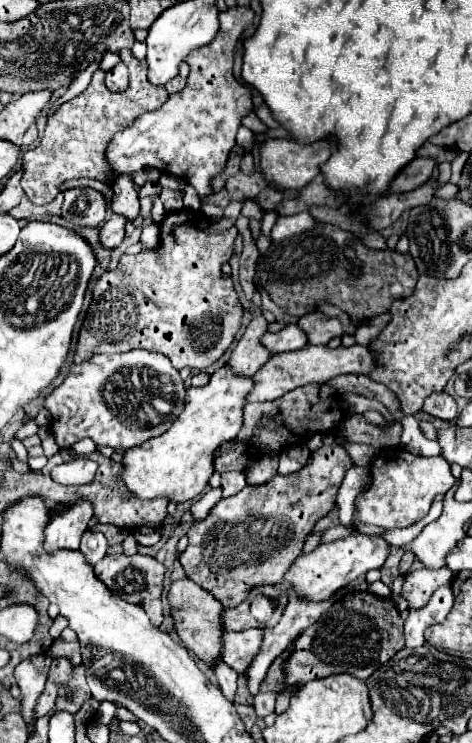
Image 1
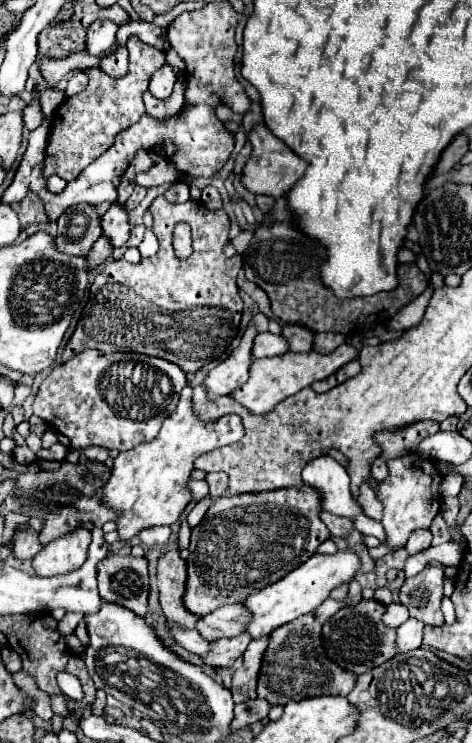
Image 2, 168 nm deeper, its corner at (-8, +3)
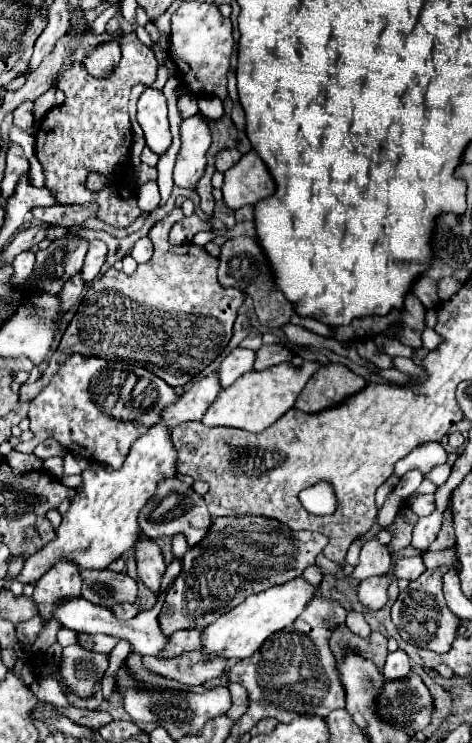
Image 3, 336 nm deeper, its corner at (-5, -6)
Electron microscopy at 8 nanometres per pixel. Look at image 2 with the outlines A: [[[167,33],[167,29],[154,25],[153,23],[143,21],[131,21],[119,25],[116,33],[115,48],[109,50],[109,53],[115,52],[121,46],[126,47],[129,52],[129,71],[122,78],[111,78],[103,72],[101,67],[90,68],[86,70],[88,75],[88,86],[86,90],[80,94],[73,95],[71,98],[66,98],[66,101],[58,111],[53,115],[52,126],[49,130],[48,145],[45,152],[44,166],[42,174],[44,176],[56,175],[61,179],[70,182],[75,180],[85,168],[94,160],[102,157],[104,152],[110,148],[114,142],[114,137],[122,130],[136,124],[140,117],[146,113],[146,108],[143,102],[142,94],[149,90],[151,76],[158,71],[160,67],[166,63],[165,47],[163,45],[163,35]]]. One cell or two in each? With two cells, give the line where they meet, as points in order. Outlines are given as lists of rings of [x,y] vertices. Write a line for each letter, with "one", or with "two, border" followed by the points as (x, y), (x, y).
A: two, border (125, 46), (125, 42), (132, 35), (137, 35), (146, 43), (150, 43), (164, 51)

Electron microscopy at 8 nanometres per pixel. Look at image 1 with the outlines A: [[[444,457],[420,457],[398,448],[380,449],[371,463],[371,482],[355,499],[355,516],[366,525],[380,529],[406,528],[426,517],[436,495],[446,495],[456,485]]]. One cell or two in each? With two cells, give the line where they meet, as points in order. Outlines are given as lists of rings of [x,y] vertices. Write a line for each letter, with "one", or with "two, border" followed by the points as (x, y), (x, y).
A: one

